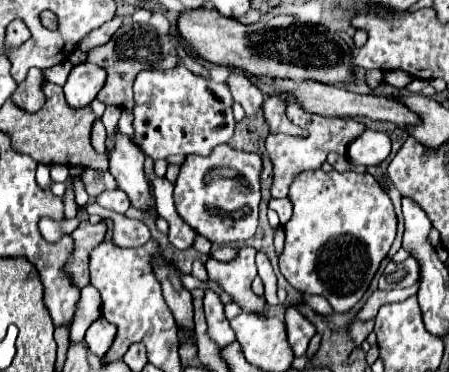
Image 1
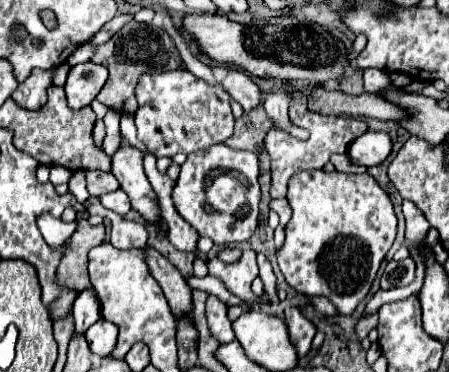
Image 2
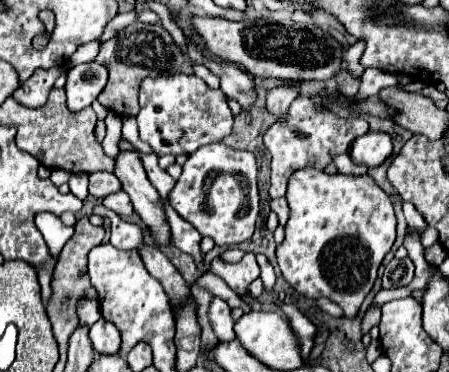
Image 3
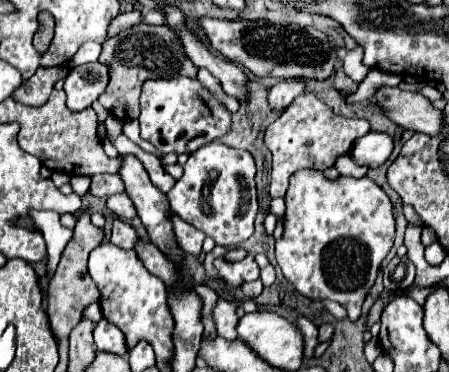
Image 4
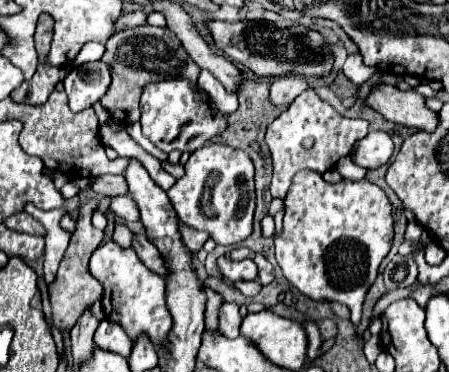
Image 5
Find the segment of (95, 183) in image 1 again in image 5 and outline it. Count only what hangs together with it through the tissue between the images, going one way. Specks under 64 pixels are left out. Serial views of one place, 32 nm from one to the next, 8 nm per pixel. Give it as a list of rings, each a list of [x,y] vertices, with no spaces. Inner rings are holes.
[[[104,174],[96,180],[96,184],[92,186],[92,190],[96,194],[104,194],[104,196],[122,196],[128,194],[128,184],[124,180],[124,176],[110,176]]]

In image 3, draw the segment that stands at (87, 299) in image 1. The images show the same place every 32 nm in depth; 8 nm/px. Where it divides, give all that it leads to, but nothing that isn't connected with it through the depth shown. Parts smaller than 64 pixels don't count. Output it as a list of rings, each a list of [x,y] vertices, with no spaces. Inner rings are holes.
[[[88,300],[88,302],[82,302],[78,304],[78,318],[80,318],[80,324],[94,324],[96,320],[102,318],[100,314],[100,304],[96,300]]]

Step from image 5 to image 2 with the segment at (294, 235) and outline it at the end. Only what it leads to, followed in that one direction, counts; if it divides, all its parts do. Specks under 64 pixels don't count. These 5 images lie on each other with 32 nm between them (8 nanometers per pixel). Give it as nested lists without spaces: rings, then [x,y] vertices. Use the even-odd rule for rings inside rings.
[[[304,170],[288,184],[292,218],[278,254],[286,282],[304,296],[326,296],[340,314],[352,314],[370,292],[380,262],[396,238],[396,214],[390,196],[370,174]]]

